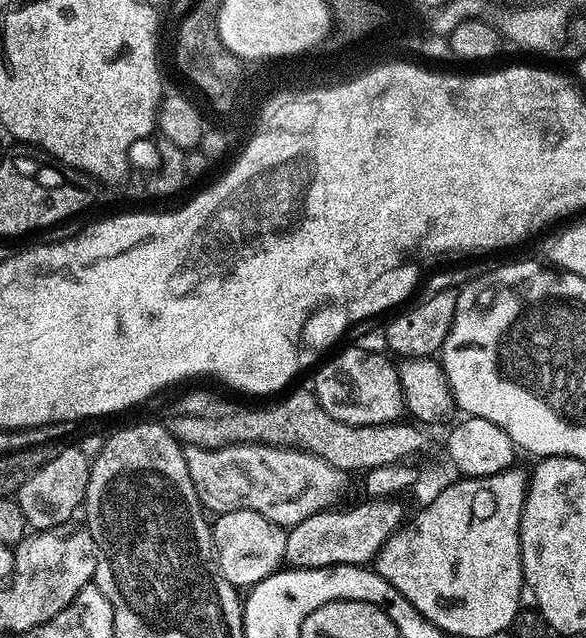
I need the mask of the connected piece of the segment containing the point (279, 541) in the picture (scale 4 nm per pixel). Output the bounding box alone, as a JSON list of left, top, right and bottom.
[211,510,287,590]

